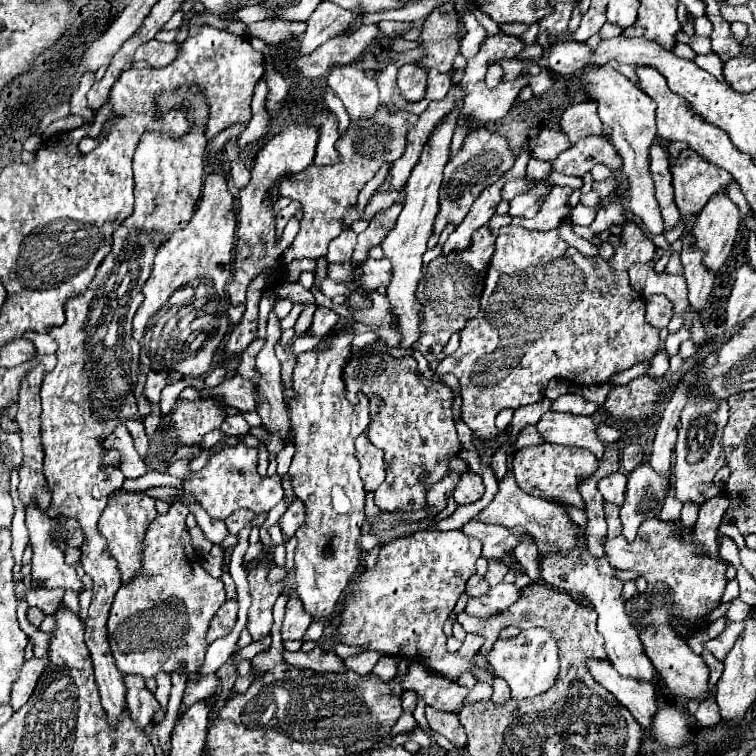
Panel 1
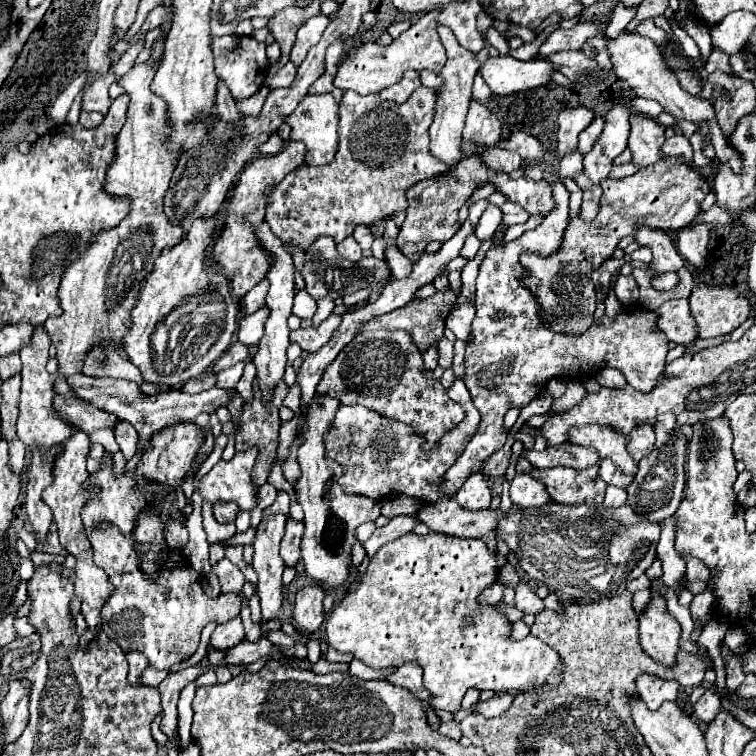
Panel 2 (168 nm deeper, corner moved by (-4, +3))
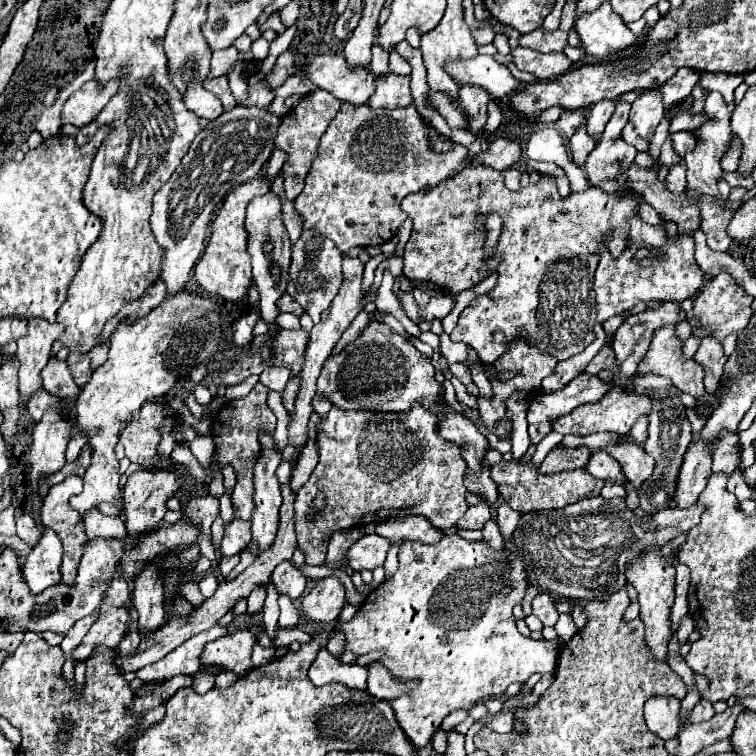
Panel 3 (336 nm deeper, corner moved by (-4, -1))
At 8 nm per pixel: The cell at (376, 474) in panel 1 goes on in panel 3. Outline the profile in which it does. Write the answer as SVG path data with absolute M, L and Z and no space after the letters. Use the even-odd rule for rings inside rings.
M413 405L411 413L407 415L397 415L397 413L377 413L377 411L343 411L339 407L333 407L329 411L329 415L325 419L321 419L319 423L319 433L317 433L317 441L319 441L319 463L315 467L315 471L311 473L309 481L299 489L297 493L297 499L295 499L295 531L297 531L297 541L299 541L299 547L301 551L305 553L307 557L307 565L321 565L325 561L325 553L327 553L327 539L333 531L337 529L347 529L347 527L359 527L359 525L365 525L365 523L371 523L371 521L381 521L381 519L387 519L387 517L405 517L405 515L423 515L427 517L433 527L455 527L457 521L461 519L461 515L465 515L467 511L467 487L465 487L465 473L467 473L467 463L461 455L461 447L455 445L442 437L437 435L437 419L433 413L425 411L421 405ZM317 493L325 493L327 495L327 503L323 507L323 511L313 519L313 521L307 521L307 513L311 511L311 501Z

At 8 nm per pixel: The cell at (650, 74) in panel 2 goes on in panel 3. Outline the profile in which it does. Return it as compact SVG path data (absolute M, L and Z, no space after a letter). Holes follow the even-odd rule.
M603 1L603 5L593 13L581 15L575 29L581 37L581 45L599 61L607 61L637 43L637 35L611 9L609 1Z

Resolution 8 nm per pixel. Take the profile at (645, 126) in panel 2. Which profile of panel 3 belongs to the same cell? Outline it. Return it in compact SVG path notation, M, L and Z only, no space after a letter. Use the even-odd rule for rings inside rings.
M645 91L639 99L633 101L631 105L631 113L629 113L629 121L635 127L635 133L645 139L647 143L651 143L653 135L655 135L655 127L659 125L659 121L663 119L663 101L661 95L653 93L653 91Z

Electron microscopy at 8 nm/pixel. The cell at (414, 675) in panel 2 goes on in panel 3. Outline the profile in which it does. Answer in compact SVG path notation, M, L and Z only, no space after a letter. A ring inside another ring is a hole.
M371 663L369 665L369 679L367 679L367 691L379 699L393 701L401 695L409 695L417 687L417 679L403 681L397 679L389 669L385 669L381 663Z

